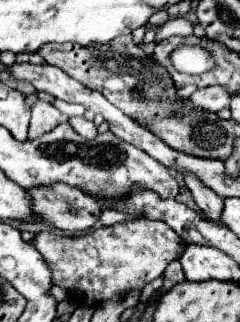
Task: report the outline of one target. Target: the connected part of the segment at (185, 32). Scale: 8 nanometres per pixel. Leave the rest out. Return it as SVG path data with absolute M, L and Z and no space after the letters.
M169 19L165 25L159 27L157 31L157 39L163 41L171 35L179 35L179 37L189 37L193 35L193 23L187 19Z

